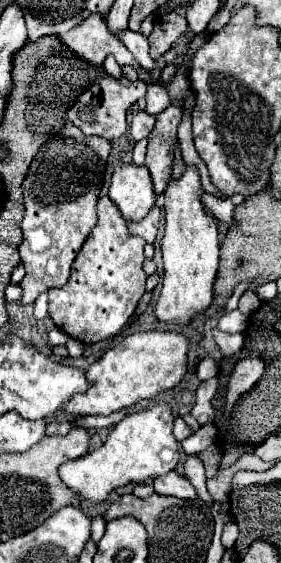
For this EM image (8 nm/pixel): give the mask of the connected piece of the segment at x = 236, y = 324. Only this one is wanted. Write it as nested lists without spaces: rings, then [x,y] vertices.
[[[232,310],[219,319],[218,329],[226,333],[243,333],[248,324],[248,316],[240,310]]]

